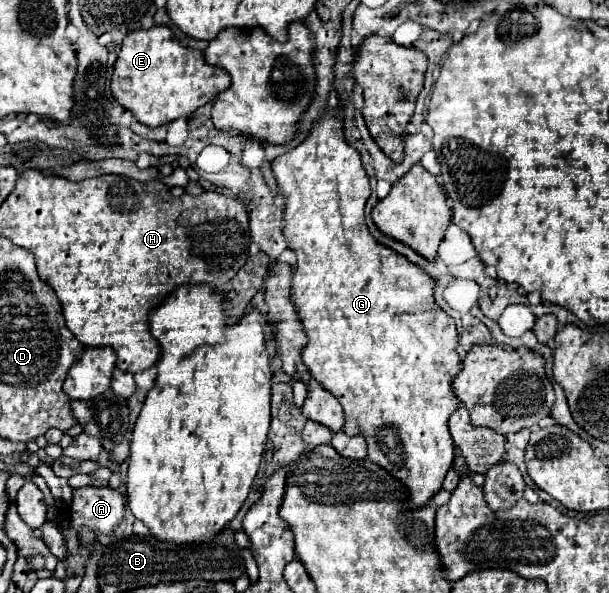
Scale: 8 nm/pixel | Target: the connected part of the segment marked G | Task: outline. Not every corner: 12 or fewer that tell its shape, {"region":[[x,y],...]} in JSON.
{"region":[[342,114],[272,162],[304,364],[348,436],[442,490],[458,408],[434,280],[376,244]]}

